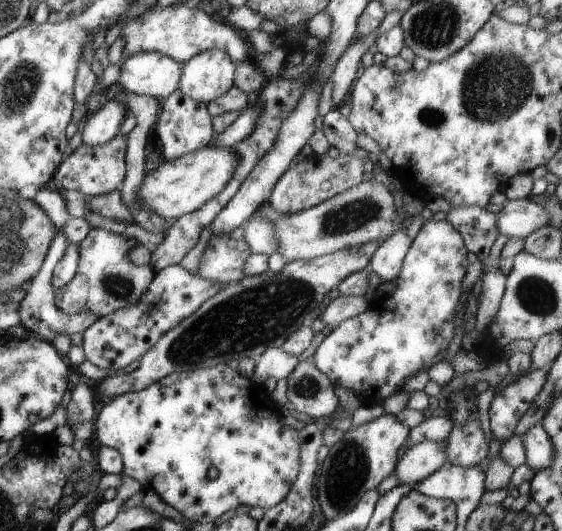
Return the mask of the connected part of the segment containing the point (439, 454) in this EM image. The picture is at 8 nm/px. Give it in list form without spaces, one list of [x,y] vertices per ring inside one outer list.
[[[423,439],[402,452],[393,470],[399,483],[413,484],[435,472],[446,461],[446,447],[442,442]]]

